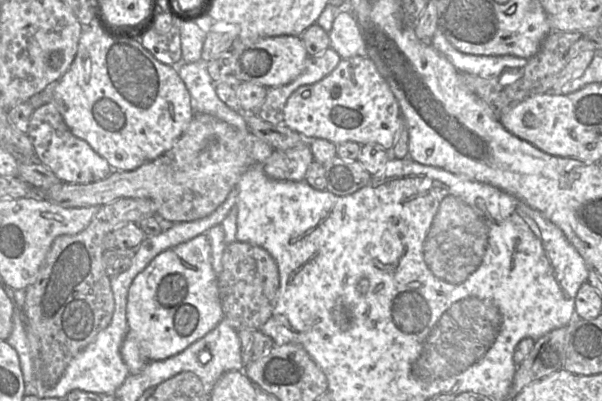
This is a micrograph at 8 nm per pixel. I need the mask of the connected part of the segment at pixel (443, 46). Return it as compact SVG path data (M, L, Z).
M438 29L431 39L431 45L444 55L461 73L468 73L483 78L498 79L504 72L519 70L528 62L528 59L512 55L485 56L460 52Z

